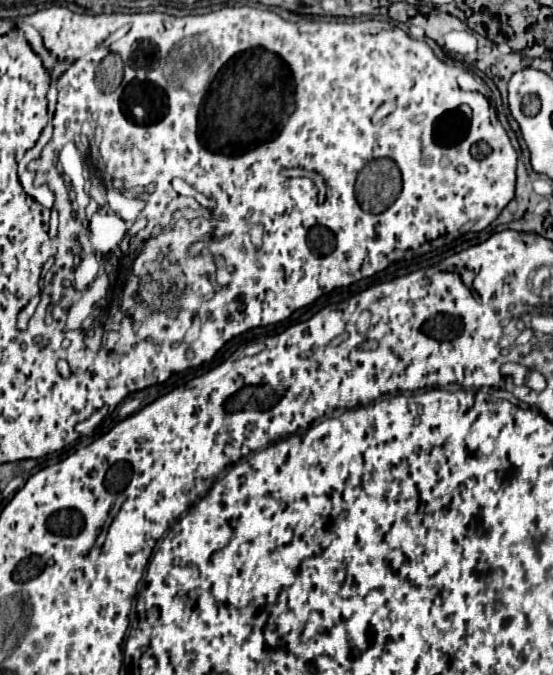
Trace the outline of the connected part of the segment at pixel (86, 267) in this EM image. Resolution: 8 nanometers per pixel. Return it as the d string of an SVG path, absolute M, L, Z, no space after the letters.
M93 255L82 256L79 266L75 270L75 289L85 290L95 279L97 270L93 270Z

